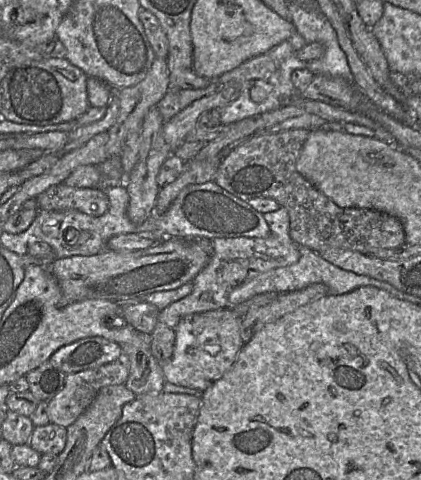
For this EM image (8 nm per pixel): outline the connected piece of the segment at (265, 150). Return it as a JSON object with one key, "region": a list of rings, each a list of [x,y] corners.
{"region":[[[290,129],[249,137],[223,158],[213,181],[227,192],[245,201],[255,198],[270,198],[277,201],[288,211],[291,238],[297,244],[316,252],[338,248],[372,255],[377,250],[396,248],[405,244],[404,227],[398,218],[373,209],[341,208],[297,171],[296,161],[309,134],[310,131],[306,129]]]}

